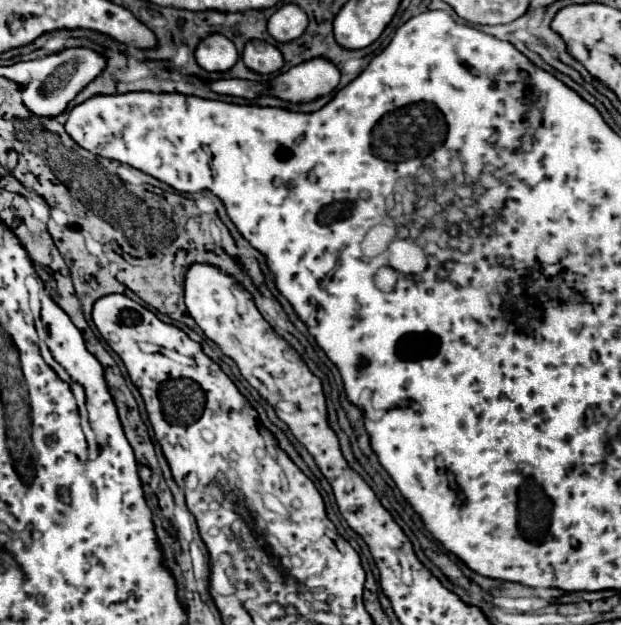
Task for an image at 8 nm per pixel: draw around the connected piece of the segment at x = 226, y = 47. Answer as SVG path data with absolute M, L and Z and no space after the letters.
M215 33L199 43L199 47L195 49L195 59L209 73L225 73L237 63L239 55L235 45L227 37Z

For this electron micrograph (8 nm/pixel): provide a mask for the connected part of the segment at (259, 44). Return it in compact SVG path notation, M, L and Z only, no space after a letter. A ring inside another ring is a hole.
M249 41L243 51L243 61L251 71L261 75L275 73L283 67L281 51L265 41Z

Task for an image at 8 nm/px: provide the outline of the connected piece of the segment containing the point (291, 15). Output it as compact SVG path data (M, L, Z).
M287 3L271 15L267 29L275 41L289 43L303 35L303 31L307 29L307 23L309 23L309 19L307 19L305 11L293 3Z

